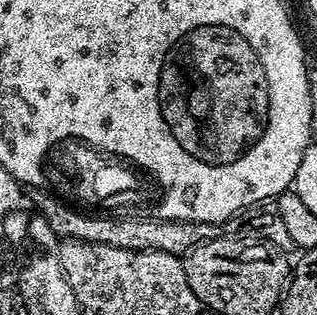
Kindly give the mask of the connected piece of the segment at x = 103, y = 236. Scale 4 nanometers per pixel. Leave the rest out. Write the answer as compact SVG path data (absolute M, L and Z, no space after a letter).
M46 190L33 193L32 203L37 211L48 222L50 229L60 238L83 240L104 246L120 246L124 250L160 250L164 254L182 258L191 248L206 240L215 239L216 228L212 224L194 224L189 220L159 220L157 215L126 216L117 220L114 216L89 216L86 212L77 212L70 204L57 200L57 195Z

